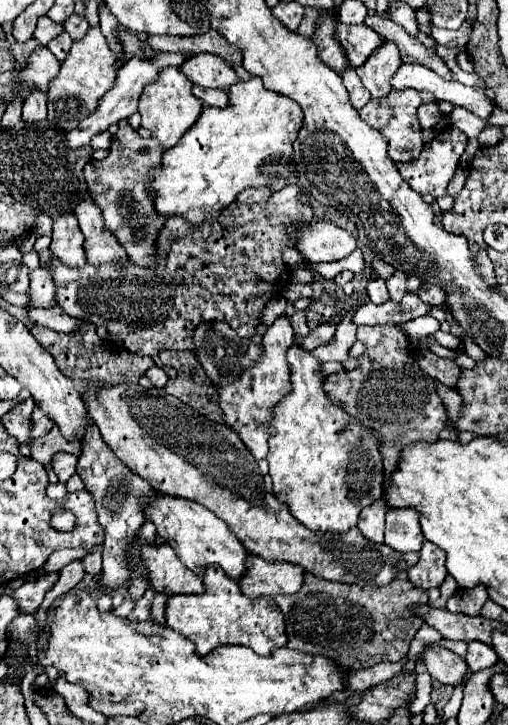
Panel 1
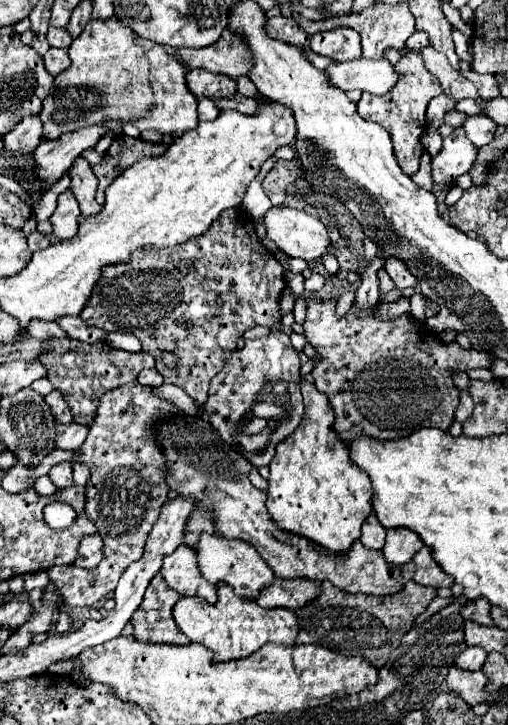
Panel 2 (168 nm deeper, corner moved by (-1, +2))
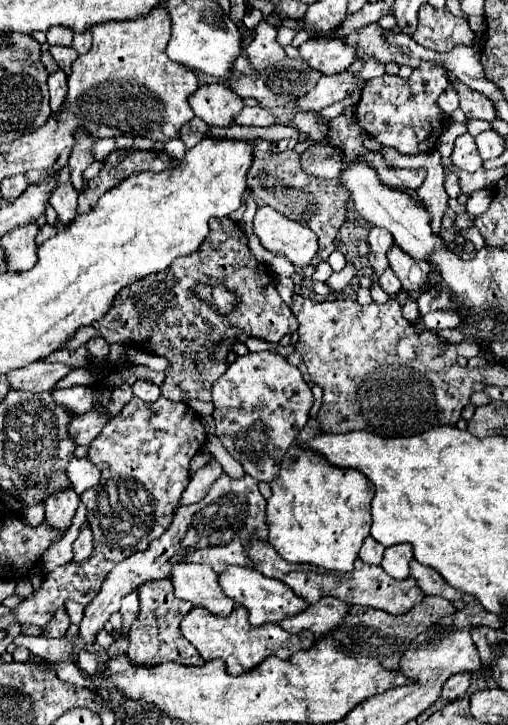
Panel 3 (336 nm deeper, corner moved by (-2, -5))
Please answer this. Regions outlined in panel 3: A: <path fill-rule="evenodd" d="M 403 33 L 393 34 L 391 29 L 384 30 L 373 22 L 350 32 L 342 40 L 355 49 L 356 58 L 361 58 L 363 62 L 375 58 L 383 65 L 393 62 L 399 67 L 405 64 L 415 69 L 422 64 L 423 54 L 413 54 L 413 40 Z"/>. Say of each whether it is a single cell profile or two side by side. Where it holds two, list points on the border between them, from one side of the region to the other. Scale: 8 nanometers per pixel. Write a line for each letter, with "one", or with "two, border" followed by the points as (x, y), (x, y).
A: one

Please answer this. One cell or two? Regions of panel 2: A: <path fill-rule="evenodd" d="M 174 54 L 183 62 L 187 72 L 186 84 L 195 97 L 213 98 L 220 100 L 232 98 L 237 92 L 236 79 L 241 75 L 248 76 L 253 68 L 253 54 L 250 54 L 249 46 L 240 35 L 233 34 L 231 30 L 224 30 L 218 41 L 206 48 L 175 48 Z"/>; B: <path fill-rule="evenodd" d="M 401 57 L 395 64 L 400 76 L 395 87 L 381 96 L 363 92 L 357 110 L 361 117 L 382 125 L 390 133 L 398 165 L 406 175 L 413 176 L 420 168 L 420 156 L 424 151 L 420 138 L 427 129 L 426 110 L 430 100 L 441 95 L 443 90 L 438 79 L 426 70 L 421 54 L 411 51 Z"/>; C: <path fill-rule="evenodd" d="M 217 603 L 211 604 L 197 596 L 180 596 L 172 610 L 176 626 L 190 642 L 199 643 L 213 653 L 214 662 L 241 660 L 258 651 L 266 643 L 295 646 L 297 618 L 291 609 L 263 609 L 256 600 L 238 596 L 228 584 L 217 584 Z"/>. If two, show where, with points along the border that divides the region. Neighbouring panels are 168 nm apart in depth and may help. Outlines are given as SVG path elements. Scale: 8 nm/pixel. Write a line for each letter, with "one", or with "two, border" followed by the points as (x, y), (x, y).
A: two, border (188, 69), (202, 67), (208, 71), (220, 72), (231, 76), (235, 80)
B: one
C: one

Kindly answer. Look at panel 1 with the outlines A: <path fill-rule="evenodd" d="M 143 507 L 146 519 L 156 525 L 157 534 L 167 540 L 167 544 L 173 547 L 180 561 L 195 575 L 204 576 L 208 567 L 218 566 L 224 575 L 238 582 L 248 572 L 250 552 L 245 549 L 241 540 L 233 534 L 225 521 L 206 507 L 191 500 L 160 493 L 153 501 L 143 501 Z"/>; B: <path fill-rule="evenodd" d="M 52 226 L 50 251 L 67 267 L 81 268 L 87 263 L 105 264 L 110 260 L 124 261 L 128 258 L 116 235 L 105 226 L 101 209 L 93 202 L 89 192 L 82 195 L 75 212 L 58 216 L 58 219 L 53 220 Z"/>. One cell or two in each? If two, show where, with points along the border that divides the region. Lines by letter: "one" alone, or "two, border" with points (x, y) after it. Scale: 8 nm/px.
A: one
B: two, border (74, 212), (73, 214), (77, 219), (83, 236), (82, 247), (88, 262)

